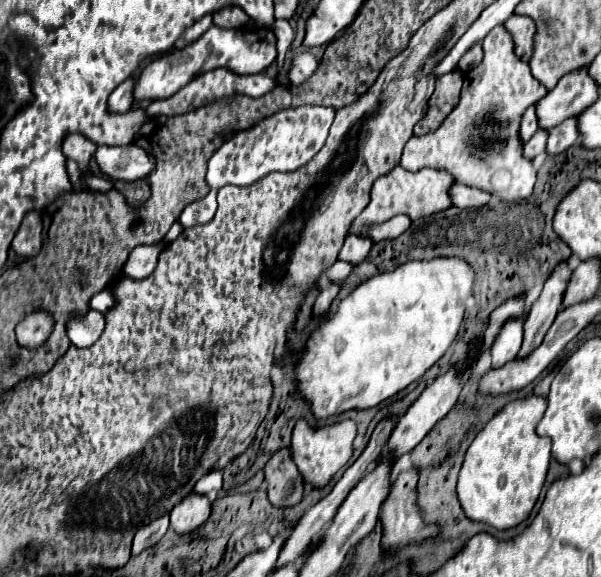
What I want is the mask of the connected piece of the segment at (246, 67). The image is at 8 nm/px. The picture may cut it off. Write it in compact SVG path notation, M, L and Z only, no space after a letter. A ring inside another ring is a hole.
M212 27L208 33L196 39L196 43L190 43L184 49L168 51L158 59L154 59L152 63L148 63L138 75L132 95L136 101L168 99L170 95L174 95L178 89L188 85L196 75L204 71L226 67L236 75L256 75L266 67L270 67L274 59L276 59L276 35L272 29L268 29L264 37L260 37L258 33L250 33L244 29Z

